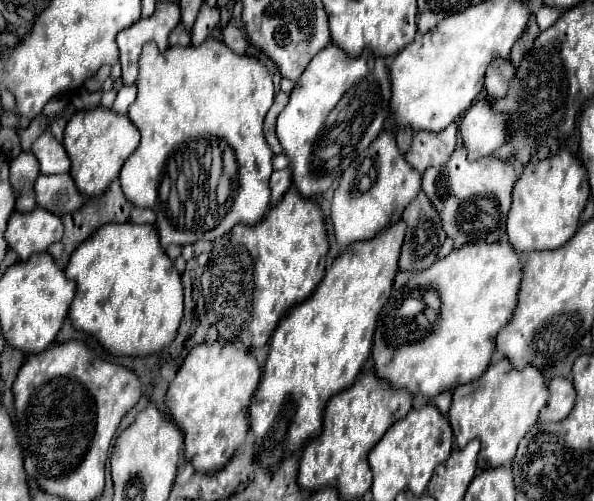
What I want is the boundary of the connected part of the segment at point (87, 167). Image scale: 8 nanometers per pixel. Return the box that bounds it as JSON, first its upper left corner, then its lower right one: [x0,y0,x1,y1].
[63,107,139,197]

